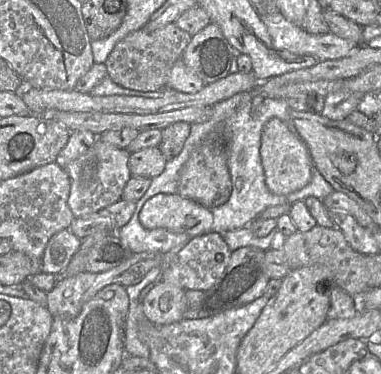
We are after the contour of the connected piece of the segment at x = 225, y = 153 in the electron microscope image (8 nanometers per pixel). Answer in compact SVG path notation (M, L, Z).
M224 121L192 151L180 171L177 192L179 195L210 210L228 201L232 191L232 181L228 167L231 139L230 124Z

